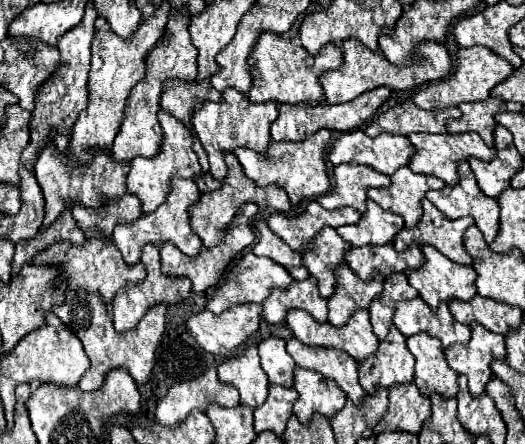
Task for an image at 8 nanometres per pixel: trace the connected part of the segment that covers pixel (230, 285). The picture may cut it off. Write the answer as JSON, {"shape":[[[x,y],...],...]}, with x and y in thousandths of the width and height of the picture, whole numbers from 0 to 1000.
{"shape":[[[480,568],[461,572],[430,613],[427,635],[411,649],[411,658],[404,662],[404,671],[392,680],[392,694],[408,707],[427,703],[427,694],[438,694],[442,685],[469,685],[469,680],[488,680],[495,685],[514,649],[545,649],[556,635],[556,622],[549,622],[549,613],[541,613],[541,604],[533,604],[533,595],[522,595],[522,586],[510,581],[495,581],[484,577]]]}

